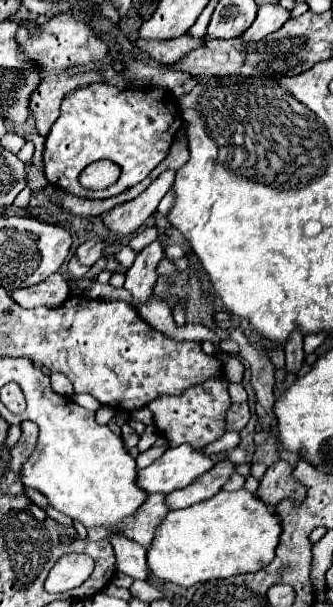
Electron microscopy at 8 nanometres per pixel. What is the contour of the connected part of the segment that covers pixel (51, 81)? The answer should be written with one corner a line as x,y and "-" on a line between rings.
85,71
85,73
77,73
77,75
73,75
73,73
47,75
39,83
37,91
33,91
31,103
29,103
29,109
35,117
37,133
47,137
51,125
59,117
59,105
67,93
71,93
77,87
99,82
104,82
104,79
102,75
97,75
97,71

